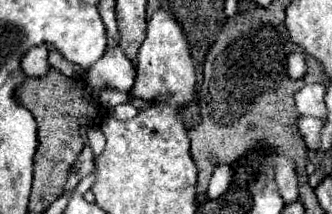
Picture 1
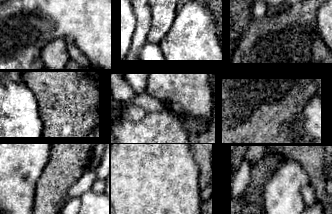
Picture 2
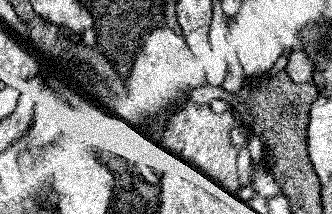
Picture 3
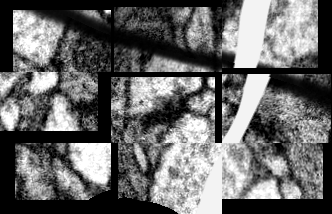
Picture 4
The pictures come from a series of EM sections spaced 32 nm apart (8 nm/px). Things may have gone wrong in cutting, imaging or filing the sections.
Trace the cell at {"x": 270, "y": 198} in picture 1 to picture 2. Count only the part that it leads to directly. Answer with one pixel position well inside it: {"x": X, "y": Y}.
{"x": 283, "y": 202}

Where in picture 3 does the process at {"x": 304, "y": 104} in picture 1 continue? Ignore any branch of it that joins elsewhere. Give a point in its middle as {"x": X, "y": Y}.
{"x": 22, "y": 119}

